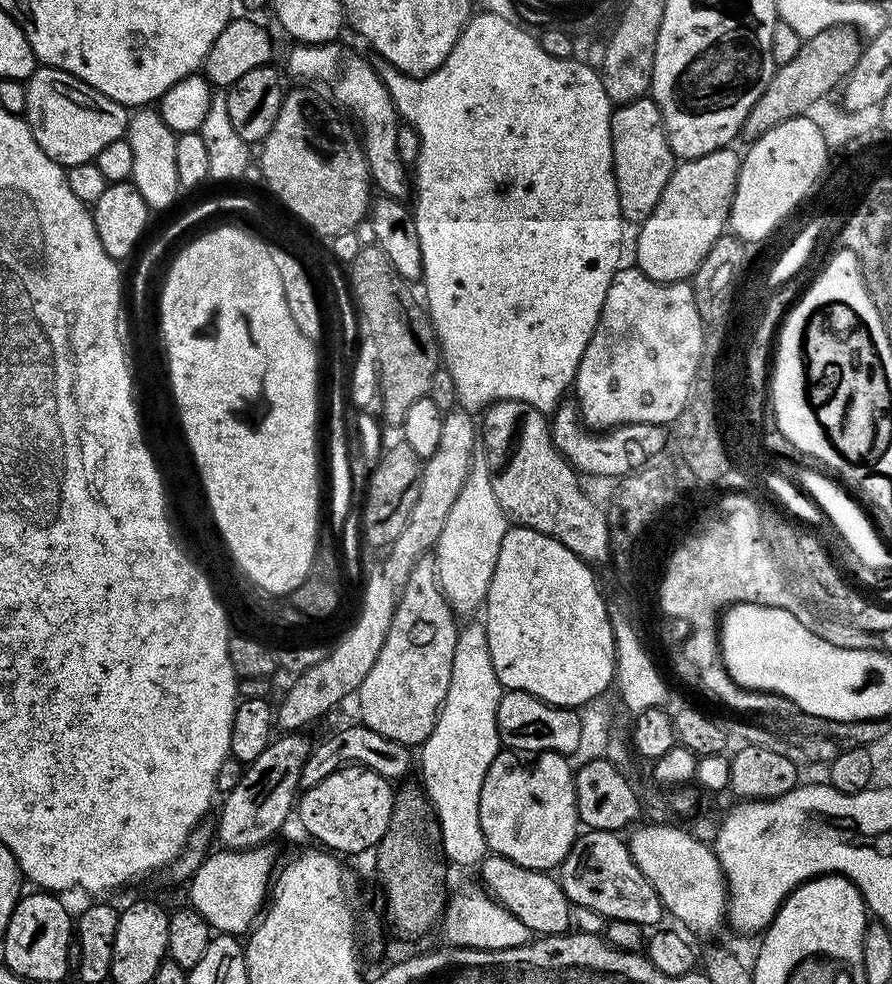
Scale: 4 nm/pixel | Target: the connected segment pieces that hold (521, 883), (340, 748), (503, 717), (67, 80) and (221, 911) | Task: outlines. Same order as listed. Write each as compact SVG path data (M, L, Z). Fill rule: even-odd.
M495 854L485 856L478 865L478 871L480 871L481 880L479 883L486 889L488 895L498 900L506 910L510 910L510 914L514 914L514 918L518 918L518 922L522 922L522 926L526 926L529 933L537 937L563 936L573 927L572 909L574 905L566 893L560 889L559 879L555 875L539 872L526 866L518 866L518 862L510 862L510 858L502 858Z
M359 722L353 724L353 728L344 728L341 732L334 733L329 740L322 741L320 745L317 743L313 747L308 761L304 763L304 768L300 772L301 789L318 786L318 782L322 782L322 778L326 778L330 774L334 774L334 770L350 764L361 764L363 768L373 768L389 782L396 782L407 777L409 775L407 772L411 768L413 771L414 752L409 745L393 742L391 738L382 738L382 734L374 734L374 730L365 728Z
M508 690L498 702L498 738L505 749L521 754L557 752L571 757L581 741L581 723L575 708L563 708L529 692Z
M37 67L26 81L24 116L42 150L65 169L90 164L110 142L125 139L129 109L61 68Z
M261 846L243 850L219 850L216 853L213 851L205 855L200 868L191 876L187 885L188 896L192 899L189 900L191 907L202 914L202 918L206 918L206 922L217 933L240 938L257 923L277 867L276 856L270 849Z

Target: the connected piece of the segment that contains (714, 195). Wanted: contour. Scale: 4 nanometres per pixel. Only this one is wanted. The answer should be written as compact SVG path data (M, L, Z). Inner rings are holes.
M732 146L719 148L710 154L702 154L693 160L677 163L675 170L670 174L670 182L666 182L666 190L662 190L662 198L658 198L658 206L654 206L650 218L646 218L643 224L639 225L637 231L640 233L636 236L636 260L634 260L634 264L640 271L645 272L650 279L656 280L660 284L675 284L687 281L695 276L698 266L706 258L706 254L710 254L710 246L714 246L714 242L719 236L725 235L726 229L729 227L728 215L732 213L732 199L736 193L736 183L740 177L740 161L742 159L741 153L739 151L736 153L734 149L735 147Z

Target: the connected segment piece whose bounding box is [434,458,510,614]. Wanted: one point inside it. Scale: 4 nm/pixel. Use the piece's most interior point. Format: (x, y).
(466, 552)

